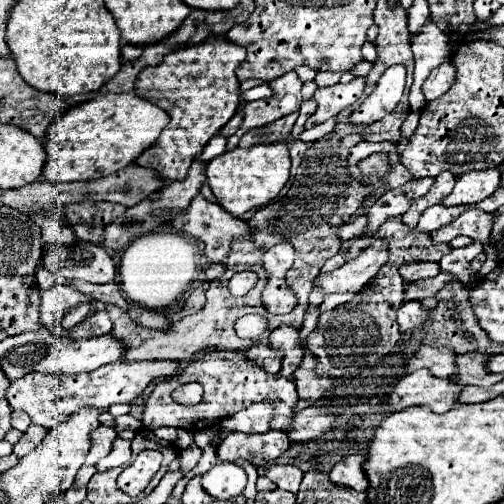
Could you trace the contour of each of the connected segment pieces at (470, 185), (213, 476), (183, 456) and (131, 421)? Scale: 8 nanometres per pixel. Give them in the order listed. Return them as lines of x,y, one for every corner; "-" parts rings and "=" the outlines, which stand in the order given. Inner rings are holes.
486,169
482,173
466,173
456,179
452,193
442,201
442,205
476,205
490,197
500,185
500,169
=
218,463
202,475
202,489
220,501
238,497
246,487
246,471
234,463
=
192,444
184,451
189,452
180,452
179,463
182,466
181,471
183,475
186,475
197,465
201,455
201,449
196,444
=
130,414
116,417
115,422
116,422
115,430
117,432
123,430
131,430
138,432
138,430
143,428
143,424
141,423
141,421
135,419

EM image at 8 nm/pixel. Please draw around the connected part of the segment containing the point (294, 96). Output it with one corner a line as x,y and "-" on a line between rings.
290,71
284,77
278,77
278,79
270,81
268,87
272,89
272,97
250,101
250,103
244,105
244,119
242,119
238,131
232,137
228,137
228,143
226,143
228,151
238,147
240,137
248,129
262,127
266,123
282,119
284,115
290,115
290,113
300,109
300,103
302,103
302,95
300,95
302,81
296,75
296,71

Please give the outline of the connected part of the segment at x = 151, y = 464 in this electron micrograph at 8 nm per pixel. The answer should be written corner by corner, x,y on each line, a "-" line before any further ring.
142,451
132,463
132,495
140,495
160,469
160,451

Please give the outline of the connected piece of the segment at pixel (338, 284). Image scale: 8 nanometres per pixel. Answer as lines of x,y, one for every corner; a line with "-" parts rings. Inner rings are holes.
384,239
374,241
364,253
360,253
356,259
348,261
340,269
334,269
332,273
320,275
314,285
328,293
358,293
386,263
388,259
388,243

